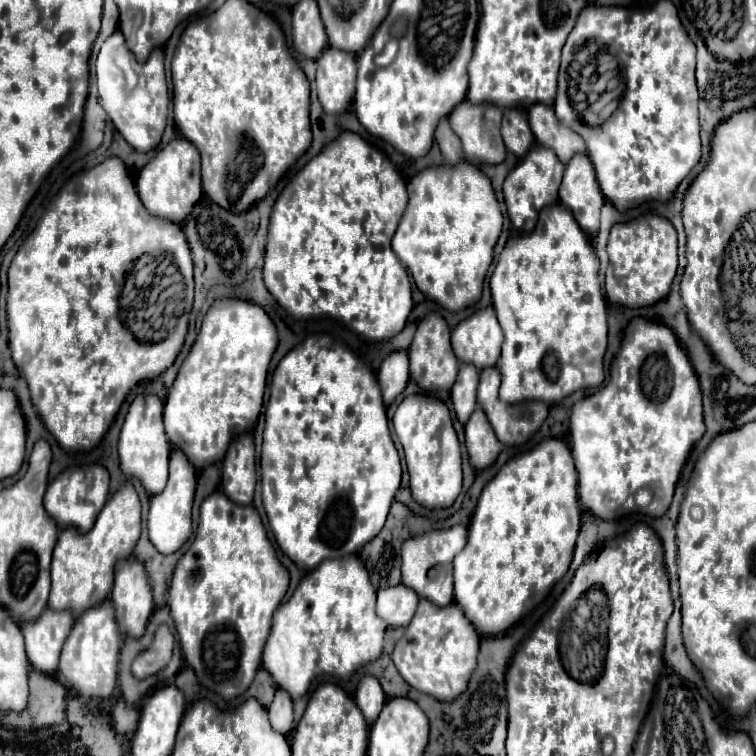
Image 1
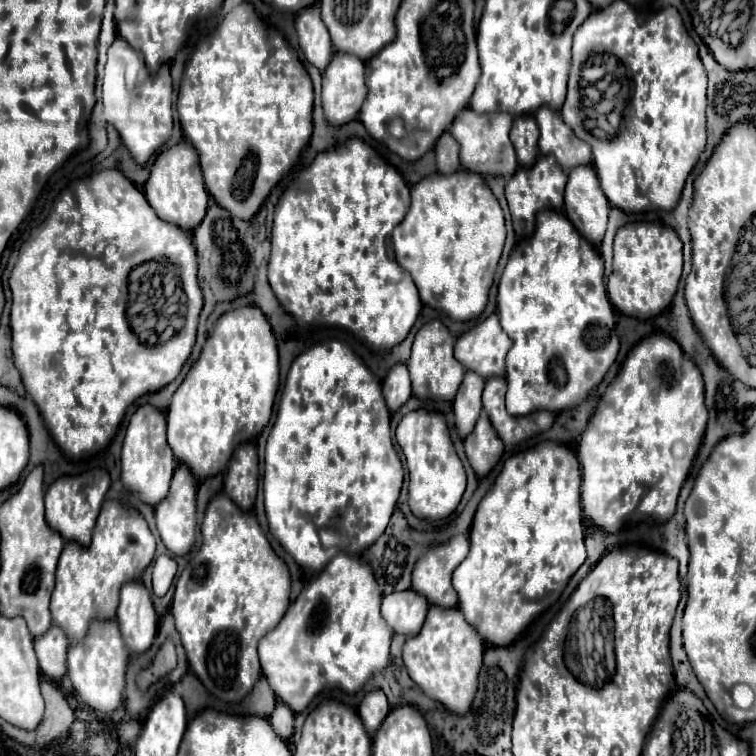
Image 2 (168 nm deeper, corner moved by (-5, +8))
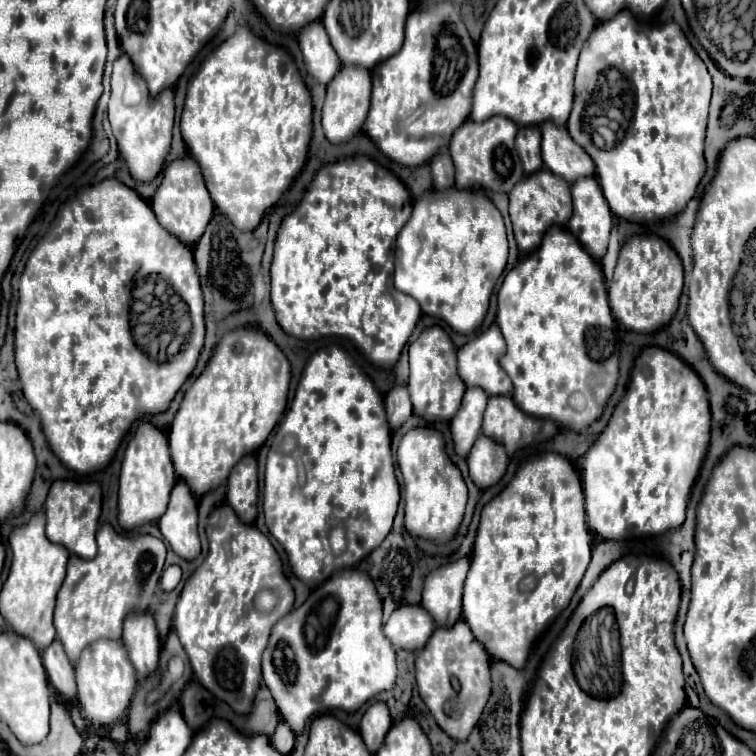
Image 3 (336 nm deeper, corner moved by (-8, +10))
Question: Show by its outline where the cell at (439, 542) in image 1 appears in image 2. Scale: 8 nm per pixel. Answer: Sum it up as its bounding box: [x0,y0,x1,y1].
[413,534,469,608]

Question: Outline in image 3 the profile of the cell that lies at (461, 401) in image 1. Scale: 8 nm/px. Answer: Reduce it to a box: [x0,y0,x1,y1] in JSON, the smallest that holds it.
[450,388,488,458]

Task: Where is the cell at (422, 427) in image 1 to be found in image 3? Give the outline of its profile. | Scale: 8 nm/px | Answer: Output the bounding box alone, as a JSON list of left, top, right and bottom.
[396,428,468,542]

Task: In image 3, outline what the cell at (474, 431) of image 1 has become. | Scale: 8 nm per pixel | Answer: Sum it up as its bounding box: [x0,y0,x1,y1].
[468,434,508,490]

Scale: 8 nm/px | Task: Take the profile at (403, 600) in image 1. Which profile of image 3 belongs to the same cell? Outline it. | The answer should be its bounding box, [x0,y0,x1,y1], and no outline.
[384,606,436,652]

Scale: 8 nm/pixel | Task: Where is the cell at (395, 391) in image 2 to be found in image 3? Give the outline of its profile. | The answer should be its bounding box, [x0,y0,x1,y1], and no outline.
[386,386,412,430]

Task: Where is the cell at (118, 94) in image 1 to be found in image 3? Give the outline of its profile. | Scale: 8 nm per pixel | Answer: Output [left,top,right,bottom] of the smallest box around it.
[108,54,174,182]

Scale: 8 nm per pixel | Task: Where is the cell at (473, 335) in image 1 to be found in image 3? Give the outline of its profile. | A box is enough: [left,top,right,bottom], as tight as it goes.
[458,324,512,396]

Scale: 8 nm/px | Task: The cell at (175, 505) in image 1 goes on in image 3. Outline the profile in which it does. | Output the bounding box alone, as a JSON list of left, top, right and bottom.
[158,480,200,560]

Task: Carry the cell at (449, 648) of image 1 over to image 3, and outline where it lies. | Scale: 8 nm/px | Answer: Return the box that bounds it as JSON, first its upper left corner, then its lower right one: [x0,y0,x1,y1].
[416,620,492,742]

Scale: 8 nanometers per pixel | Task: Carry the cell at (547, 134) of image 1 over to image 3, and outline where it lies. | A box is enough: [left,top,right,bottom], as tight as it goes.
[540,122,594,184]

